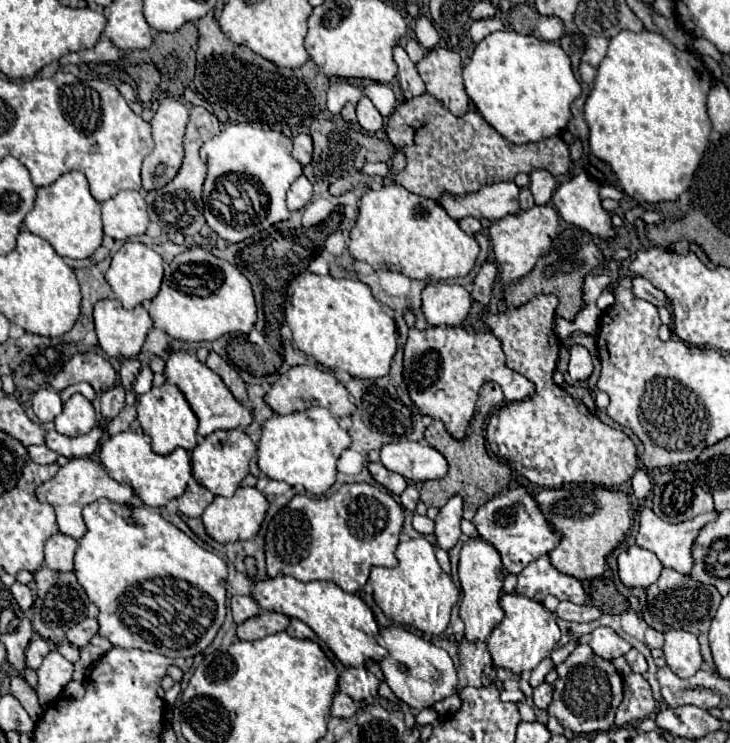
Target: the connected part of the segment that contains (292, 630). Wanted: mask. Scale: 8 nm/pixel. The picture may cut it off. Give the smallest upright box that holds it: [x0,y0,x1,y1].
[286,618,314,640]

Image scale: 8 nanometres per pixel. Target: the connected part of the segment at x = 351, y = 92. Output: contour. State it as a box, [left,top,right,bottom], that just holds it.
[328,80,364,114]

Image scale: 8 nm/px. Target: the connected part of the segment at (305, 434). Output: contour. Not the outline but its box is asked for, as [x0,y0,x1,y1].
[258,408,350,496]

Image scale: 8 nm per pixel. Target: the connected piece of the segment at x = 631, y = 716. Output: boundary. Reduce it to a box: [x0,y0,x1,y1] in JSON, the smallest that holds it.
[614,674,658,726]

